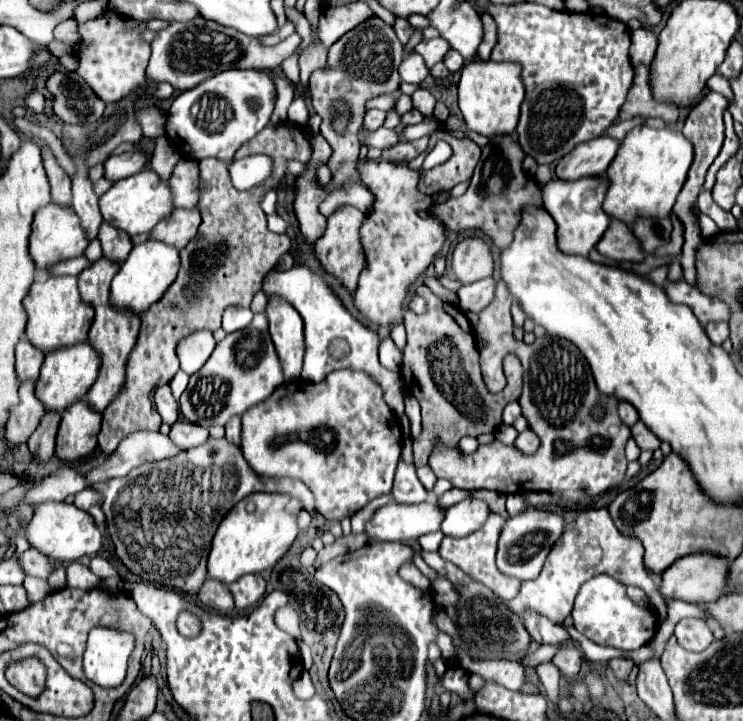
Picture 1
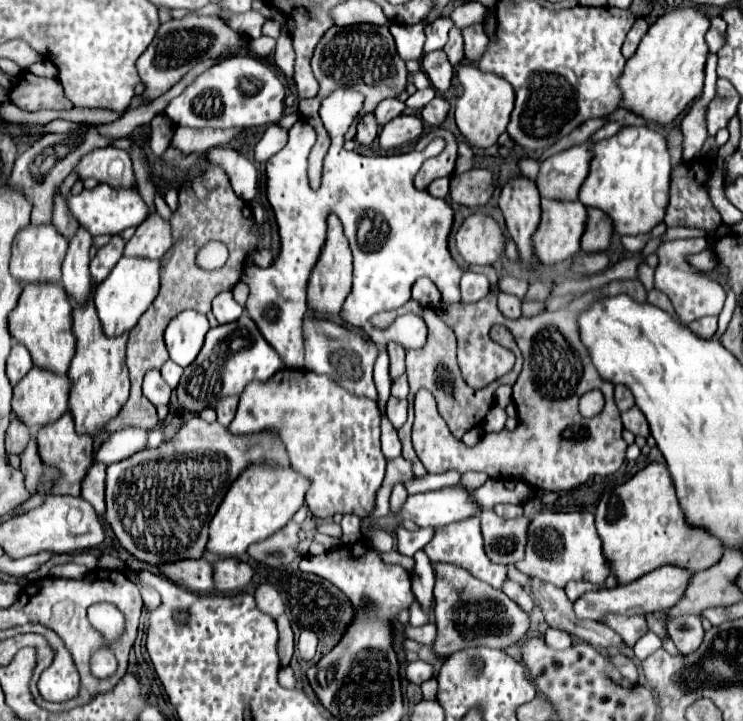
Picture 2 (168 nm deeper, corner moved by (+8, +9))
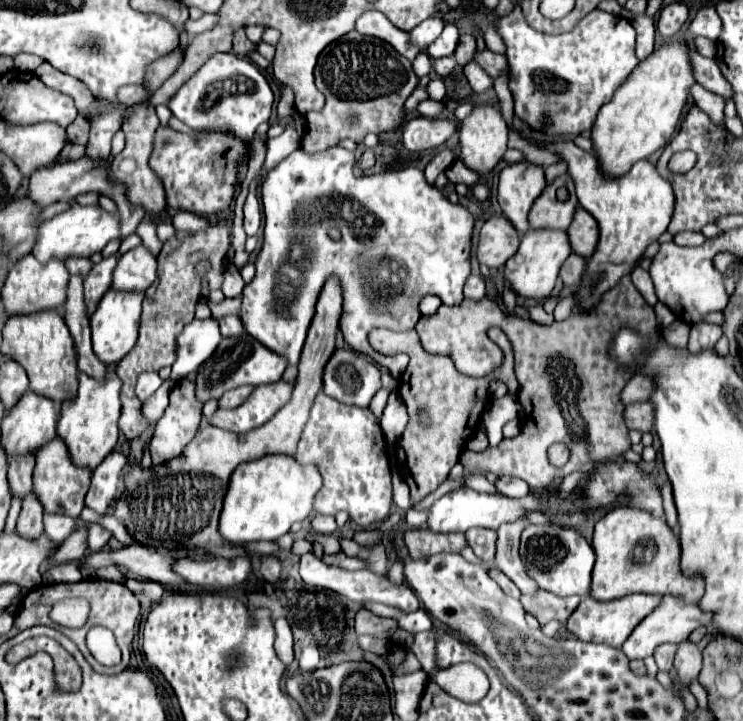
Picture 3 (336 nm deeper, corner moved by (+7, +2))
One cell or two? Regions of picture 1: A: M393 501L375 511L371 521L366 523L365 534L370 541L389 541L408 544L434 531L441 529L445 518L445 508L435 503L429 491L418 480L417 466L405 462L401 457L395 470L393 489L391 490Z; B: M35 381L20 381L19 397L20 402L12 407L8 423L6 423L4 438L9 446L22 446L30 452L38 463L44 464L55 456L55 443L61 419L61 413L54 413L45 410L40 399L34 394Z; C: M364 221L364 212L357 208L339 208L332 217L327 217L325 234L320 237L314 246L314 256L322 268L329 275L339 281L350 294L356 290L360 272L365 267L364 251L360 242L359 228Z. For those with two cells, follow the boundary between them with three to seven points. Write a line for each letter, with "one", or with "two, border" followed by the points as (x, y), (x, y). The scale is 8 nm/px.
A: two, border (430, 499), (407, 504), (393, 501)
B: two, border (46, 410), (27, 439), (25, 446)
C: one

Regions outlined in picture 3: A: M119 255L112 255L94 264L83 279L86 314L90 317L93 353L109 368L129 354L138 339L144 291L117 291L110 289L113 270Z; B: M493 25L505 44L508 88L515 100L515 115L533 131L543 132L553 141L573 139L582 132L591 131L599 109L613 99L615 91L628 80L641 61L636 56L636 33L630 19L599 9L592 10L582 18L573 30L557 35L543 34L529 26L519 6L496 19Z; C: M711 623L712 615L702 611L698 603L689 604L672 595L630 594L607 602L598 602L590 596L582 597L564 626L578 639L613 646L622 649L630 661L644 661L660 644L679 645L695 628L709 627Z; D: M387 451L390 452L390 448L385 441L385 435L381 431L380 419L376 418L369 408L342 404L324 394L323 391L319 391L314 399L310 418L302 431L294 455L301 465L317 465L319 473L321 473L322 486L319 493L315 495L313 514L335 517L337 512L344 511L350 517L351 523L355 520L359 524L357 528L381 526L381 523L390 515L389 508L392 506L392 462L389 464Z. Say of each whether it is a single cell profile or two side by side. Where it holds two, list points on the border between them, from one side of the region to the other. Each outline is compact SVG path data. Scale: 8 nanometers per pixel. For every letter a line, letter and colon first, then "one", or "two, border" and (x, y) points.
A: two, border (110, 289), (100, 298), (90, 317)
B: one
C: two, border (662, 597), (630, 632), (622, 644), (622, 648)
D: one

